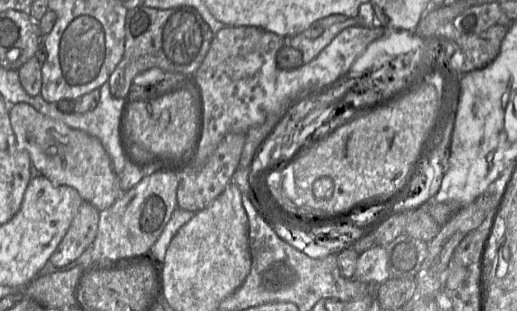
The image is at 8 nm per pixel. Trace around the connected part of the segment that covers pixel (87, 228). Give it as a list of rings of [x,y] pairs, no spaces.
[[[83,202],[71,225],[49,258],[57,269],[65,269],[92,245],[98,230],[100,211],[91,203]]]

